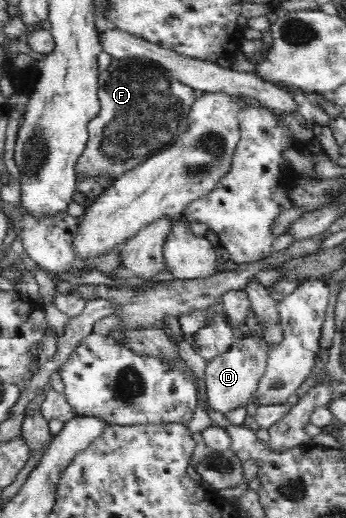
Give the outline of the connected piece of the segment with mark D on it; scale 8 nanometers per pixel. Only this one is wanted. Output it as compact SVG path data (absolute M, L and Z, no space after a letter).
M251 335L237 336L236 342L225 352L206 364L206 404L211 410L227 415L230 411L246 406L258 390L260 379L266 370L268 344Z

